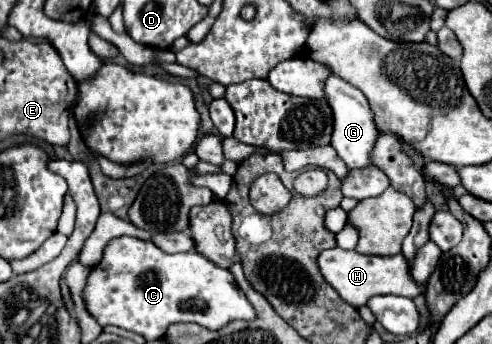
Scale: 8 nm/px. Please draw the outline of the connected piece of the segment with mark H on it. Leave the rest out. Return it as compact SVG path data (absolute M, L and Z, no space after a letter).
M331 248L331 250L323 250L319 254L317 264L319 264L323 278L353 308L365 306L365 302L377 294L397 294L397 296L407 296L407 298L415 298L421 294L415 280L411 278L407 260L401 254L395 254L395 256L363 256L363 254L357 254L355 250Z

